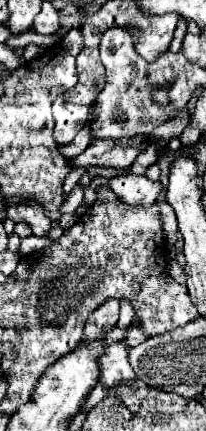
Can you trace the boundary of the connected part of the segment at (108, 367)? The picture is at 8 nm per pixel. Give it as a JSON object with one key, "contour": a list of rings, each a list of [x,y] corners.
{"contour":[[[118,340],[106,348],[106,354],[100,358],[100,380],[106,386],[114,386],[120,380],[136,378],[128,362],[130,346],[124,340]]]}

